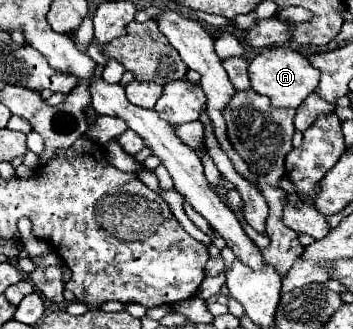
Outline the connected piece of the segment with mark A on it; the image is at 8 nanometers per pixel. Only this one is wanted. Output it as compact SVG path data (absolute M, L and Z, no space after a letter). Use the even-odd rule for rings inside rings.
M270 47L252 59L252 63L248 65L248 77L250 77L252 89L260 95L270 97L270 103L274 107L296 109L316 89L320 71L316 67L312 67L312 63L304 55L300 55L298 51L294 51L290 47Z

